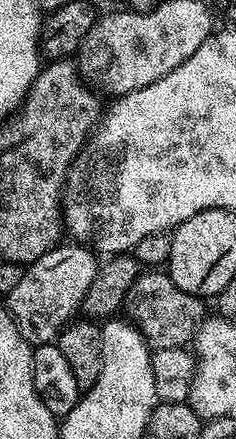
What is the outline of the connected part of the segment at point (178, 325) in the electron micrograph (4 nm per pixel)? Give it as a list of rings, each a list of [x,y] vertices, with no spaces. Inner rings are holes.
[[[146,270],[138,275],[136,282],[132,282],[132,290],[128,290],[126,295],[124,312],[151,349],[185,348],[193,341],[203,320],[207,319],[208,312],[202,304],[205,304],[203,297],[180,290],[180,286],[176,286],[165,271]]]

